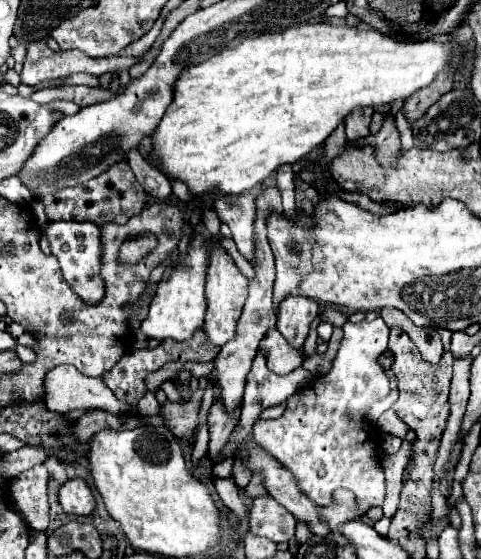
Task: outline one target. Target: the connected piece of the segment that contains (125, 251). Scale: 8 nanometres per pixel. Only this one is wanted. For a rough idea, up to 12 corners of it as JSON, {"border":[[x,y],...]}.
{"border":[[154,234],[122,242],[120,264],[134,266],[156,246]]}

